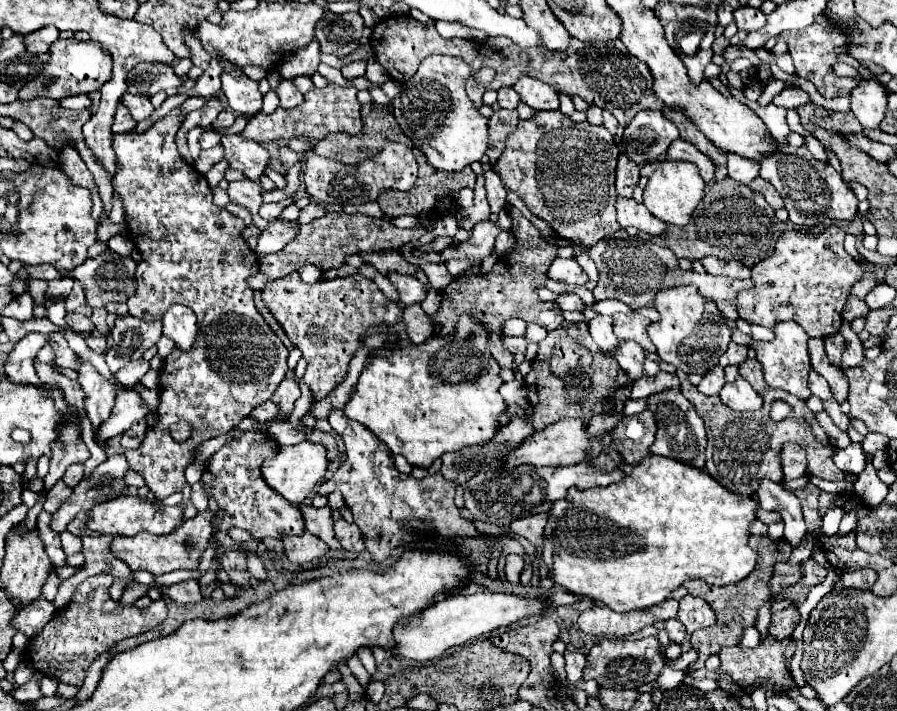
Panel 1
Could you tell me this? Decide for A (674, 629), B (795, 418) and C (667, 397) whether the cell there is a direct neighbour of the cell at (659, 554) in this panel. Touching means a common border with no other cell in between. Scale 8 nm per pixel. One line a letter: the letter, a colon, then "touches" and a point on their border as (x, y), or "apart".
A: apart
B: touches (725, 486)
C: touches (677, 460)

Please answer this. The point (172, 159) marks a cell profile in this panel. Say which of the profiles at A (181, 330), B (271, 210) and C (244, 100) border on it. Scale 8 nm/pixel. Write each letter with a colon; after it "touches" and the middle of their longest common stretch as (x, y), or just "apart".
A: touches (196, 322)
B: apart
C: apart

